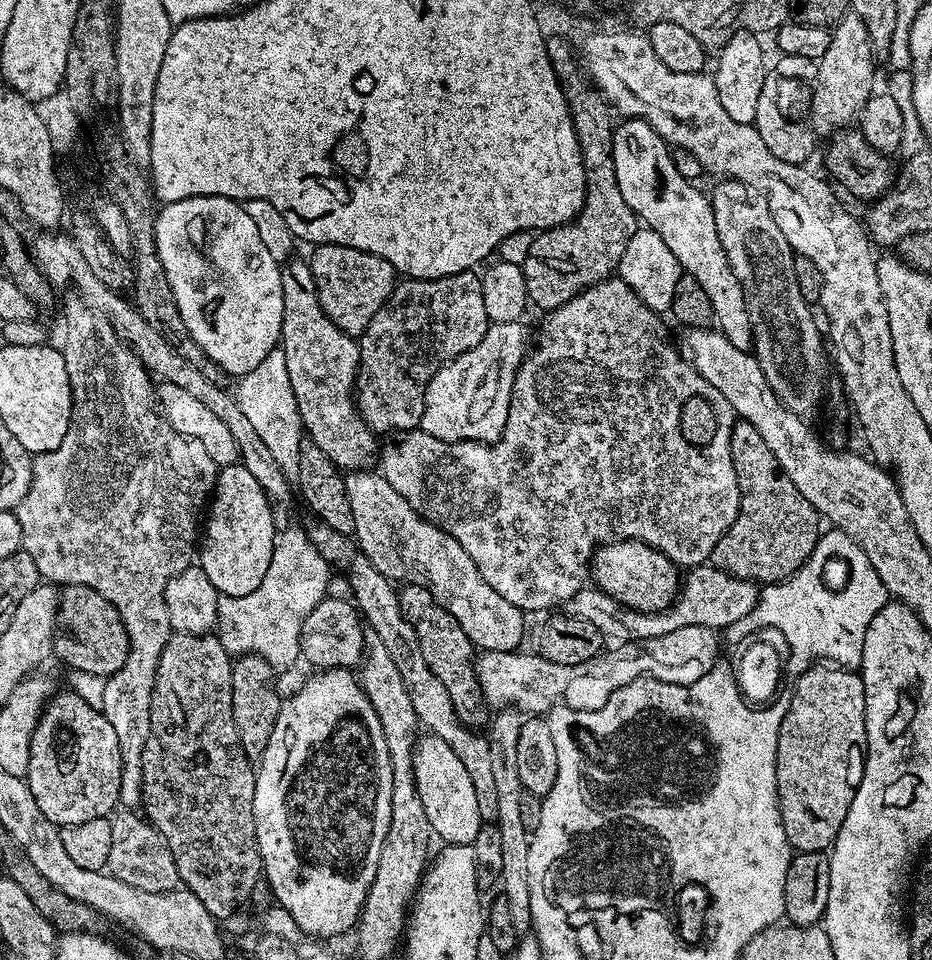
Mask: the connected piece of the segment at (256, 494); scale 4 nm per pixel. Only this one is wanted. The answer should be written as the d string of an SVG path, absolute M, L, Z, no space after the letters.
M225 464L217 471L216 486L206 512L208 525L202 528L204 549L201 552L199 549L198 566L220 596L245 596L250 590L258 590L262 578L266 578L278 535L272 508L273 501L244 464Z

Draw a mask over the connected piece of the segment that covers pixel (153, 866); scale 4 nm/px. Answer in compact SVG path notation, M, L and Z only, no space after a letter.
M120 810L111 817L110 858L106 871L109 876L122 878L122 882L138 886L140 890L172 892L181 887L174 854L163 834L153 824L148 823L143 815L135 816L136 814L132 810Z

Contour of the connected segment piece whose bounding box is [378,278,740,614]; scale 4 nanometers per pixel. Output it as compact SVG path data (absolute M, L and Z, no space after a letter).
M600 280L585 292L570 298L570 302L551 309L545 316L548 317L540 328L541 340L537 344L535 341L534 347L525 355L520 369L516 371L506 426L495 444L489 446L474 440L459 440L451 444L425 432L413 430L398 432L385 439L388 441L385 444L383 441L378 452L378 468L386 482L390 482L390 486L394 486L394 490L398 490L398 494L402 494L402 498L406 498L406 502L410 502L412 509L424 520L437 524L446 534L456 539L462 550L474 558L474 566L478 566L480 577L490 582L490 586L498 590L502 598L514 602L514 606L518 606L525 614L540 612L555 604L556 607L563 605L565 600L578 594L578 590L589 583L593 552L600 545L613 540L641 540L666 554L681 569L695 568L711 557L714 546L724 537L726 530L730 530L740 509L738 478L730 458L730 434L738 419L736 411L730 402L726 402L726 398L722 398L719 390L714 390L714 386L710 386L710 382L706 382L706 378L696 372L682 355L681 349L676 349L660 333L661 317L640 301L638 294L634 294L625 280Z

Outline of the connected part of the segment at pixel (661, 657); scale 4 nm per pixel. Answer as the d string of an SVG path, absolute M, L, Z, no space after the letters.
M681 626L670 634L662 634L662 638L650 638L649 640L620 644L613 652L601 651L599 656L588 660L584 664L559 664L550 662L545 656L517 650L515 652L485 652L481 651L475 657L476 677L480 683L480 689L484 695L484 702L489 709L515 708L521 714L547 714L563 702L574 710L598 710L606 706L608 699L622 686L635 685L639 676L653 676L661 680L664 686L677 688L689 688L694 682L698 682L707 672L717 667L716 659L720 656L721 633L714 628L706 626Z

